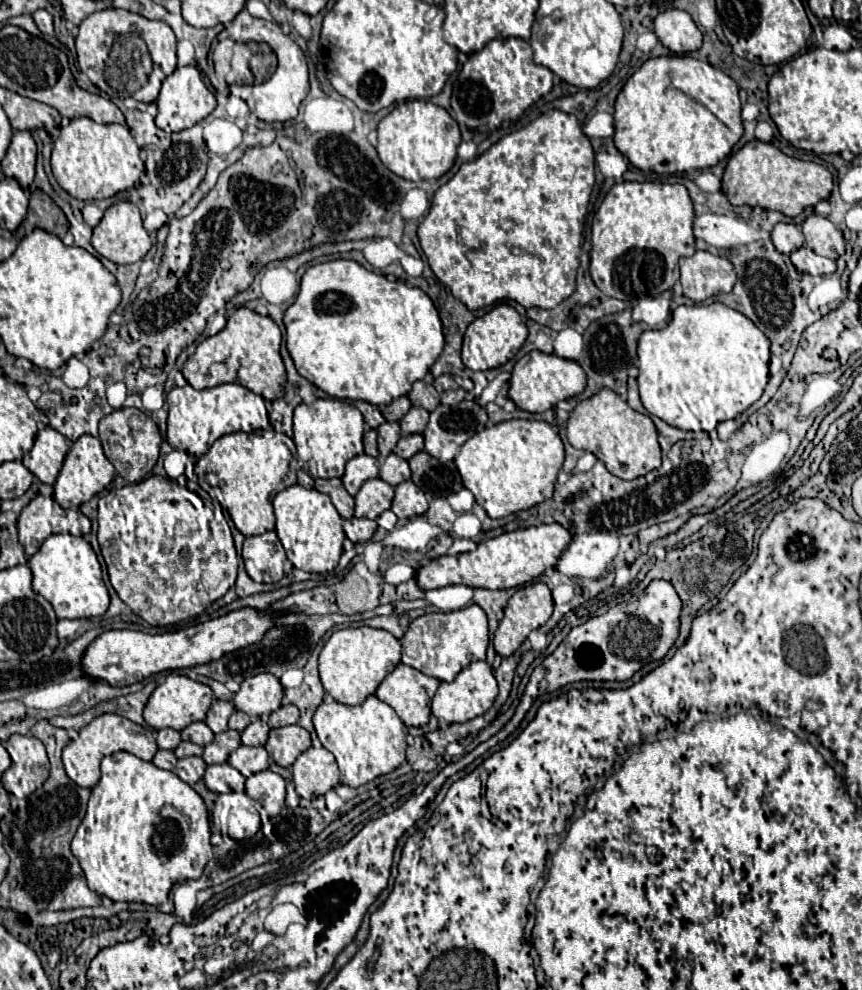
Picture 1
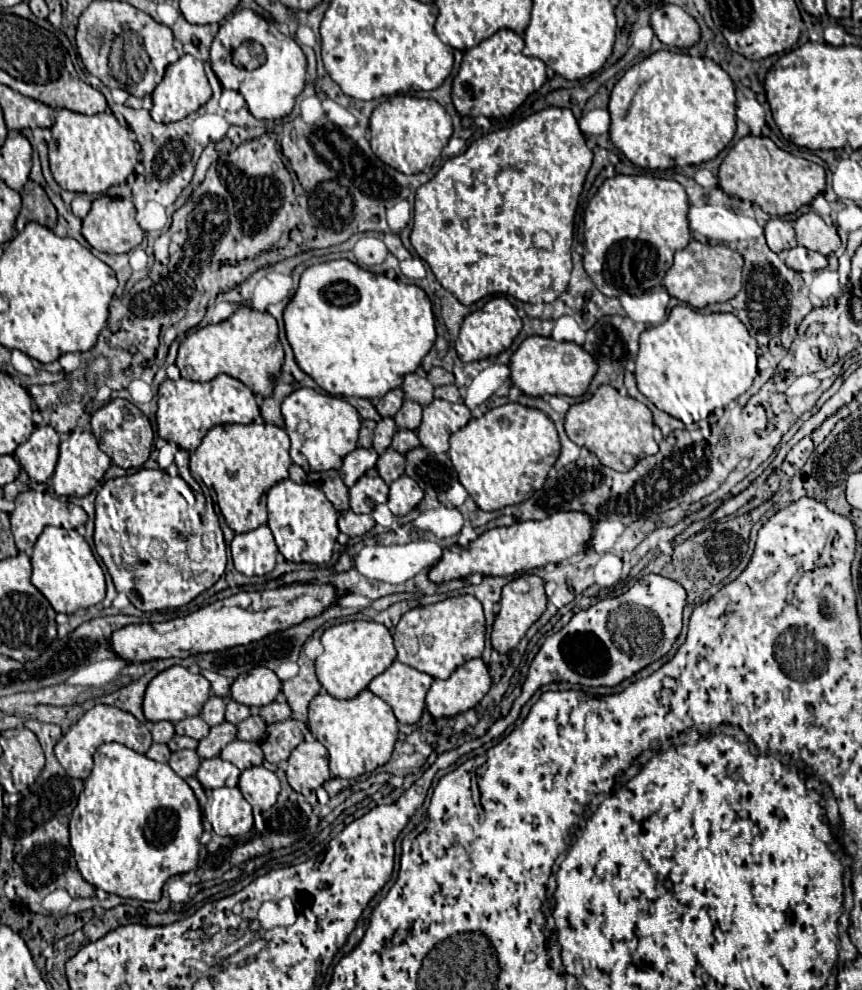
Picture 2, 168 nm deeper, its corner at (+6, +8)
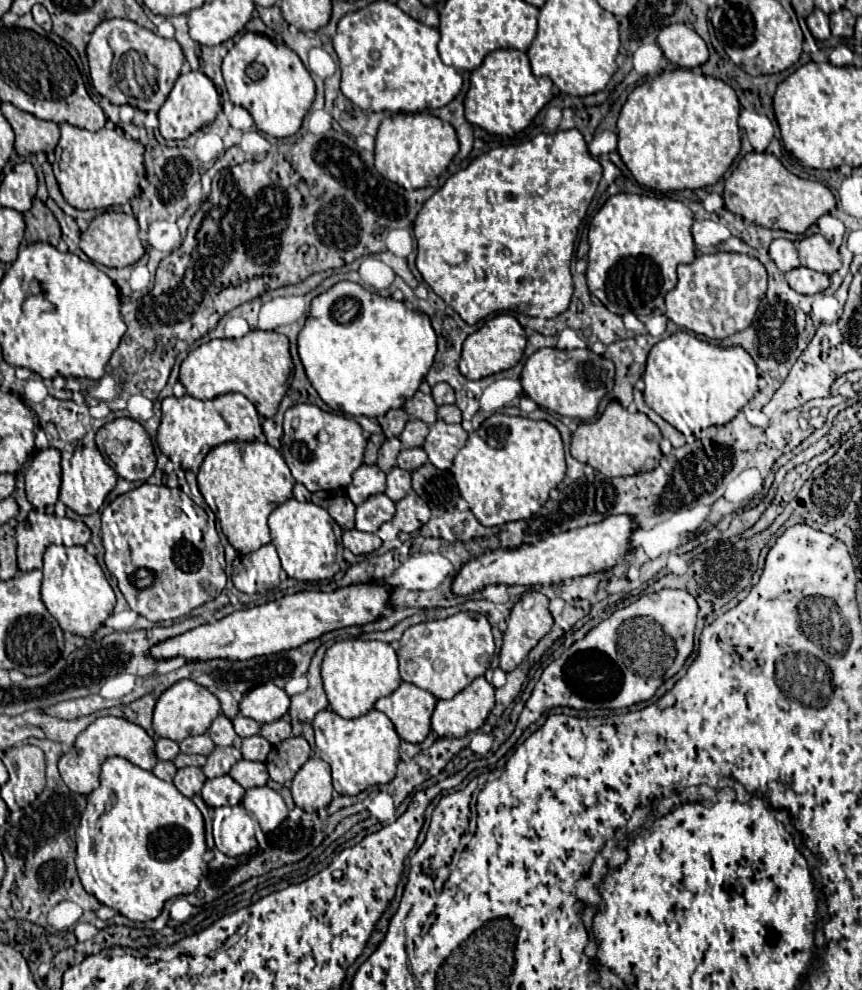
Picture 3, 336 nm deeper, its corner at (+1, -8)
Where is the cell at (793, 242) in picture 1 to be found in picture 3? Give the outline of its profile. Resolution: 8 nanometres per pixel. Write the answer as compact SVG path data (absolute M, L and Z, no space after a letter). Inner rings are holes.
M774 240L770 244L770 258L776 262L776 266L782 270L782 272L788 272L788 270L794 270L800 266L800 260L798 260L798 252L796 252L796 246L794 242L790 240Z

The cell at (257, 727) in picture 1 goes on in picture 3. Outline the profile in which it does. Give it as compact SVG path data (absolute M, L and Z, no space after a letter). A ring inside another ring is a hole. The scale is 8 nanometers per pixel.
M250 736L250 738L244 738L242 740L242 746L240 746L240 752L244 756L244 760L258 760L258 762L264 762L268 752L270 752L272 744L268 740L264 740L262 736Z

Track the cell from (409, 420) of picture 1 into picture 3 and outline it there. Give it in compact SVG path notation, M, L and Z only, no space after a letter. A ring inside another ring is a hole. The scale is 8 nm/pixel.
M410 418L404 432L400 434L400 442L404 448L418 448L424 444L426 434L428 434L428 424L424 424L422 420Z

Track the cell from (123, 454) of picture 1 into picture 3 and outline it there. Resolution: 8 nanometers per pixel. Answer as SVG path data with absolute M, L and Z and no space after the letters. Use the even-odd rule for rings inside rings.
M116 418L116 420L108 422L104 428L100 428L100 432L96 434L96 446L108 458L108 462L114 466L116 474L124 480L146 482L156 468L156 456L154 456L150 436L142 428L142 424L138 424L132 418Z

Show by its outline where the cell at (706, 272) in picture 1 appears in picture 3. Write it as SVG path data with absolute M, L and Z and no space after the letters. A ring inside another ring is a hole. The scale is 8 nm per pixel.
M738 252L702 254L694 262L678 266L678 284L674 290L666 294L666 318L688 332L694 332L712 340L724 340L750 326L760 306L760 300L766 294L766 288L768 288L768 272L756 258L738 254Z

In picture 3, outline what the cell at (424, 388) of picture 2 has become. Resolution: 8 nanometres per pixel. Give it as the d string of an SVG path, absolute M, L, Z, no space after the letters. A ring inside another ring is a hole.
M420 390L410 400L406 400L404 410L408 412L410 418L418 418L418 420L422 420L426 424L434 424L438 420L438 416L436 416L438 406L434 404L432 396L430 394L422 394Z

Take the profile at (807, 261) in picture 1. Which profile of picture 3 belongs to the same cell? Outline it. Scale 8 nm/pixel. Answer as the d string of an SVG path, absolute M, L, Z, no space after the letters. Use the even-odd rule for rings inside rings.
M794 268L786 274L786 280L790 284L792 290L796 290L798 294L818 294L818 292L824 292L828 288L828 276L826 274L820 274L820 272L814 272L810 268Z

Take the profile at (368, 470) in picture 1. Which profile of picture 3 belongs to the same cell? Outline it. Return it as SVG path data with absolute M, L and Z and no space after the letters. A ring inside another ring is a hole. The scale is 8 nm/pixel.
M362 464L356 472L354 472L354 478L350 482L350 486L346 488L348 492L348 498L358 506L362 504L366 498L374 496L374 494L380 494L386 490L386 474L374 464L374 466L368 466L368 464Z

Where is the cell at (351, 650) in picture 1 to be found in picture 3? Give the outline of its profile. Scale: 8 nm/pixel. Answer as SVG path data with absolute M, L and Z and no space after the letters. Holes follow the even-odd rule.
M340 640L332 644L322 662L322 680L332 712L342 718L364 716L378 698L392 694L402 682L394 648L378 640Z

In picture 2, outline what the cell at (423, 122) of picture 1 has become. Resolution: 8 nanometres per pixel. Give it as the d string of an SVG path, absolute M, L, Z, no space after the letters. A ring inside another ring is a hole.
M397 94L381 102L371 114L369 128L371 150L375 152L375 156L403 174L417 174L425 166L431 166L441 156L443 146L453 136L451 116L439 102L409 94Z

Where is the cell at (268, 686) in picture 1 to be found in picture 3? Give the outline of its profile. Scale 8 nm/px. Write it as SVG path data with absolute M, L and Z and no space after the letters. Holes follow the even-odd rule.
M264 684L254 688L252 692L246 692L240 702L240 712L258 724L268 724L274 720L280 720L290 708L290 696L274 686Z

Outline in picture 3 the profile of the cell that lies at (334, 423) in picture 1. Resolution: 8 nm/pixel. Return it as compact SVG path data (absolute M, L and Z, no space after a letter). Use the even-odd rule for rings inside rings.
M296 404L286 410L280 442L280 452L294 480L304 484L310 492L346 488L352 482L352 472L362 464L366 448L366 438L356 420L324 412L314 404Z

